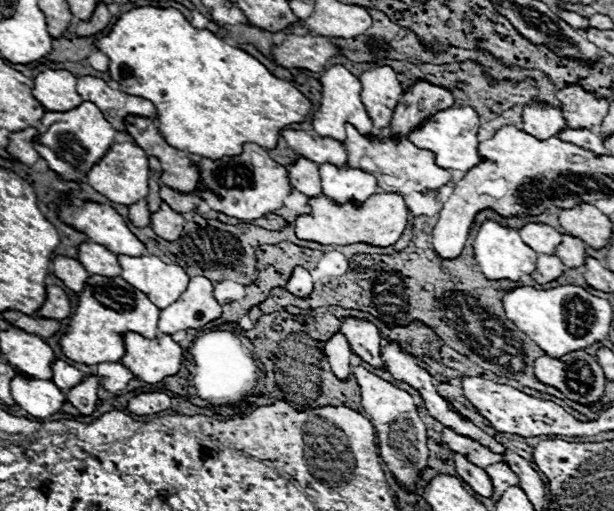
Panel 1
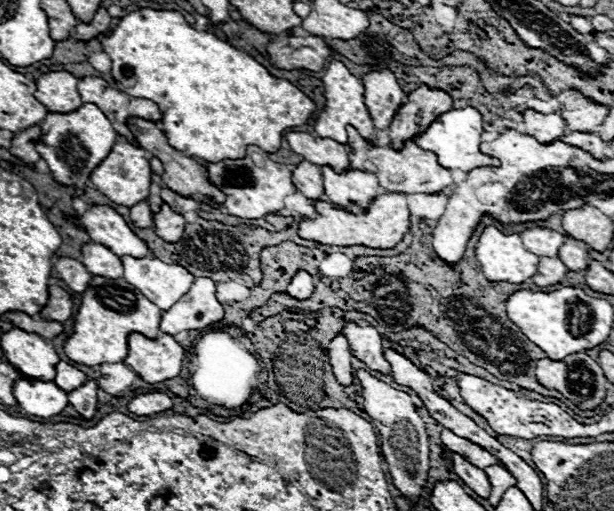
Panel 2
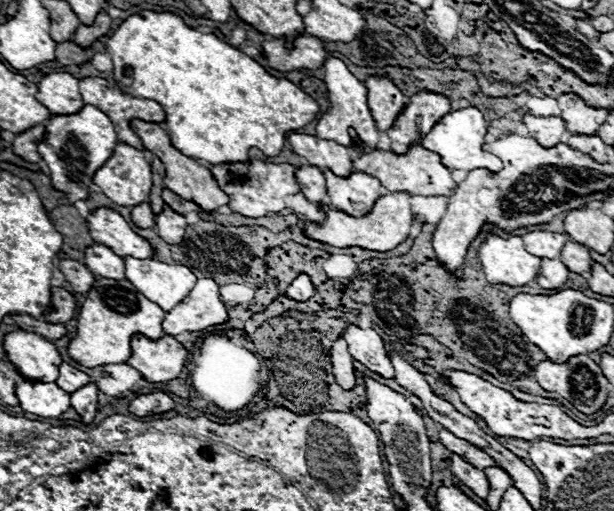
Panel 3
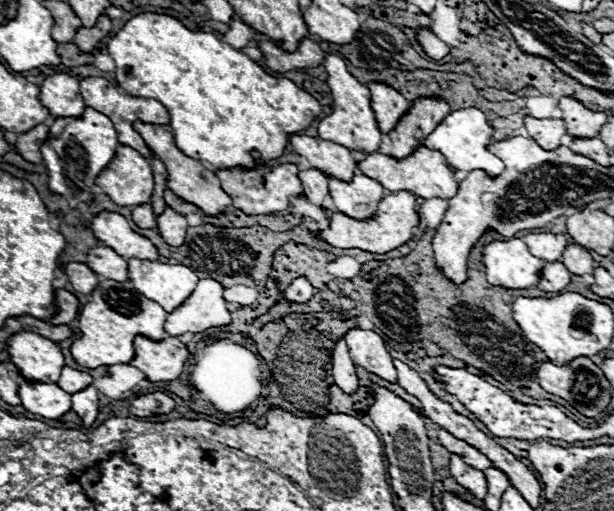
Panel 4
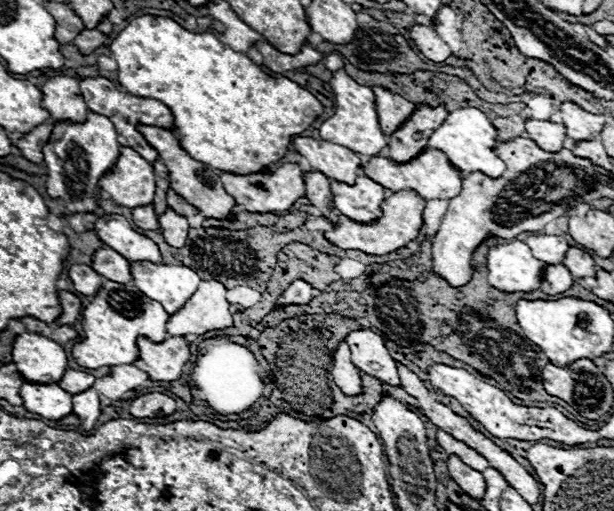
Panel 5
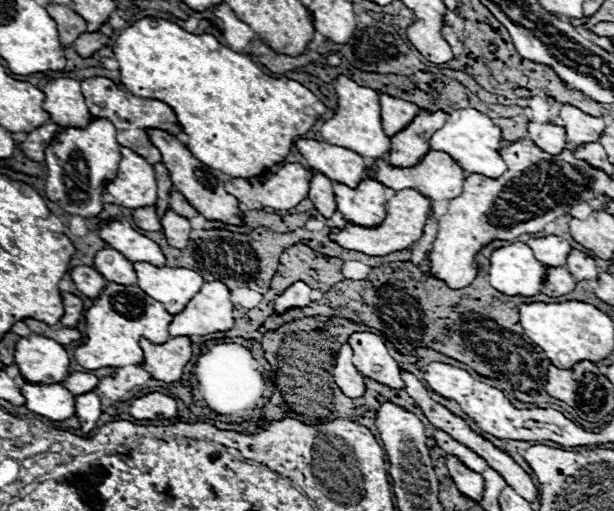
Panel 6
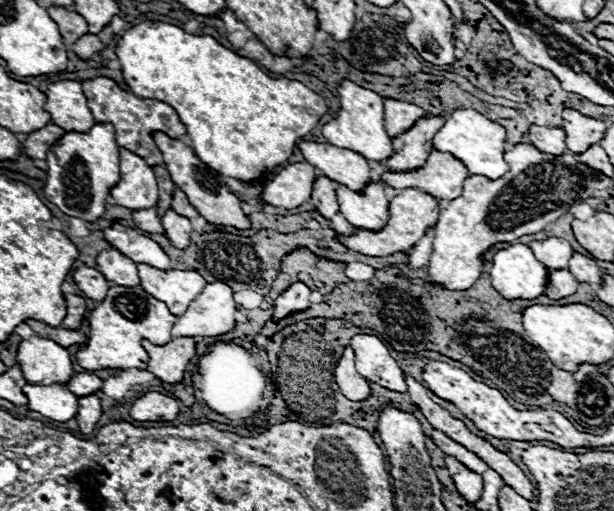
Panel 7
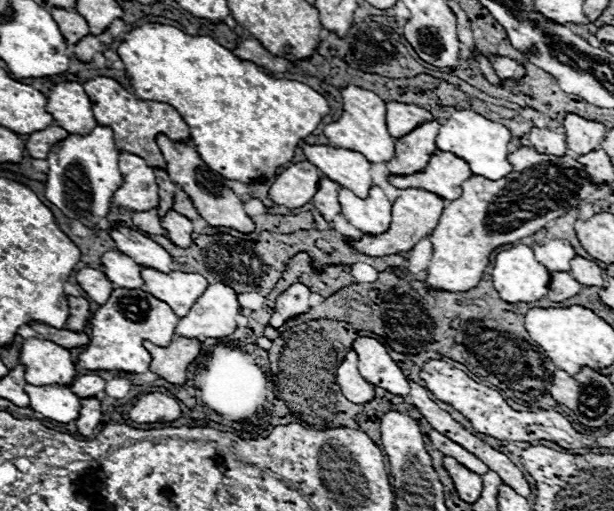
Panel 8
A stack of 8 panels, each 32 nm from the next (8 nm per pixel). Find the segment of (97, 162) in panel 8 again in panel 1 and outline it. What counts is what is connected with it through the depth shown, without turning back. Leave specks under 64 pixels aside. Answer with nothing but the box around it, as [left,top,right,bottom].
[34,102,116,182]

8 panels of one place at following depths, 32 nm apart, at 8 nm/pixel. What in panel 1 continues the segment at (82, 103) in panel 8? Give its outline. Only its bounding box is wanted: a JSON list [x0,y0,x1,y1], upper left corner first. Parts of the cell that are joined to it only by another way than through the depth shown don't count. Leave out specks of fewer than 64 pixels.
[32,70,82,112]

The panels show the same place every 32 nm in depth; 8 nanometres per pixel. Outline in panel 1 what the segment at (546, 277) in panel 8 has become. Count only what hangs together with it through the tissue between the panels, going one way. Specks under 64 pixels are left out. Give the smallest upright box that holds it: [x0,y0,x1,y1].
[472,220,538,280]

